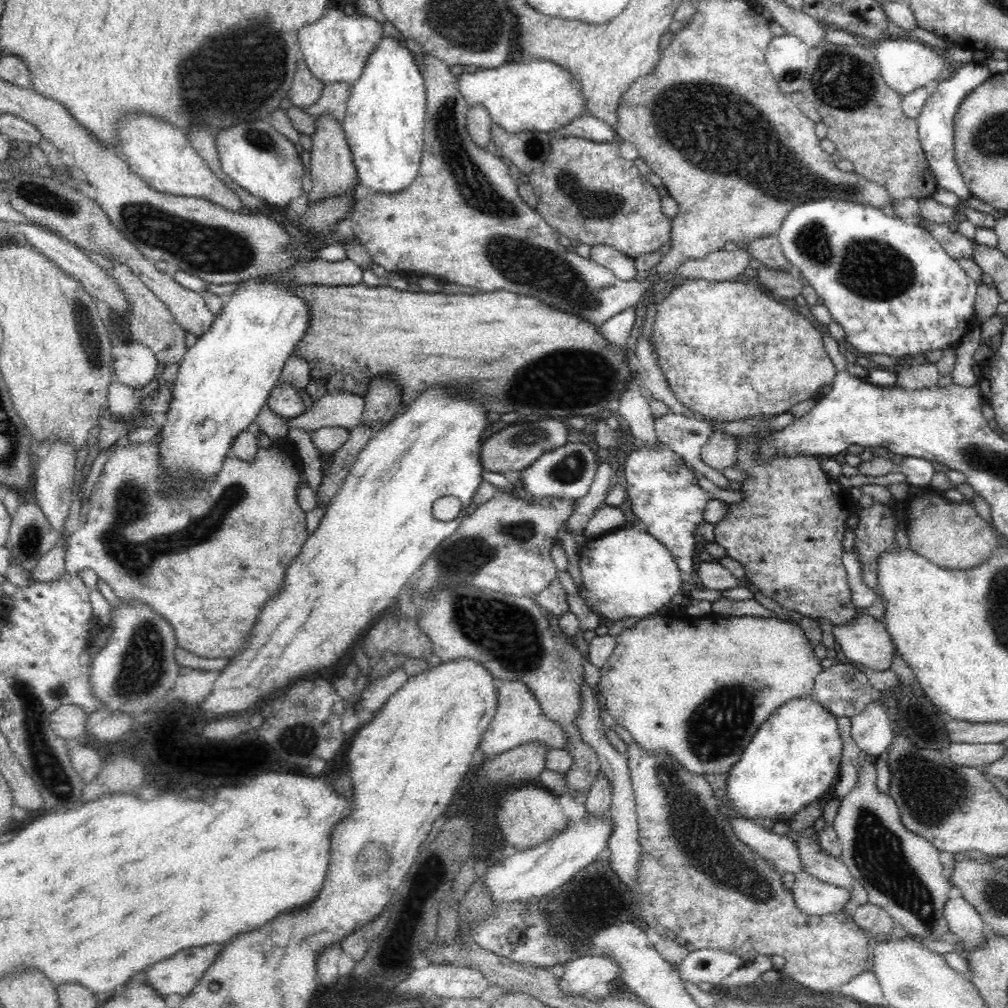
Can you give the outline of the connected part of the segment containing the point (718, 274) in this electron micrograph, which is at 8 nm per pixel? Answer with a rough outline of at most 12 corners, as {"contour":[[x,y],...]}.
{"contour":[[724,249],[682,263],[671,276],[728,282],[751,256]]}

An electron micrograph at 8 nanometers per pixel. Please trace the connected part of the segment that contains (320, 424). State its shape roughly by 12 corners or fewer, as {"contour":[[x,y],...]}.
{"contour":[[326,393],[307,413],[285,419],[288,430],[361,424],[365,400]]}

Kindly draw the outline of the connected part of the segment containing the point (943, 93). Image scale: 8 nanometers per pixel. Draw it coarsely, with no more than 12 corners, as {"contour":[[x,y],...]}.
{"contour":[[964,64],[938,84],[916,118],[937,186],[972,196],[955,161],[960,102],[992,75]]}

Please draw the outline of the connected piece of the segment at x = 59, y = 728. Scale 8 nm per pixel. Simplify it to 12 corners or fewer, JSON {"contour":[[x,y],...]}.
{"contour":[[76,705],[59,706],[50,729],[64,740],[78,738],[88,715]]}

